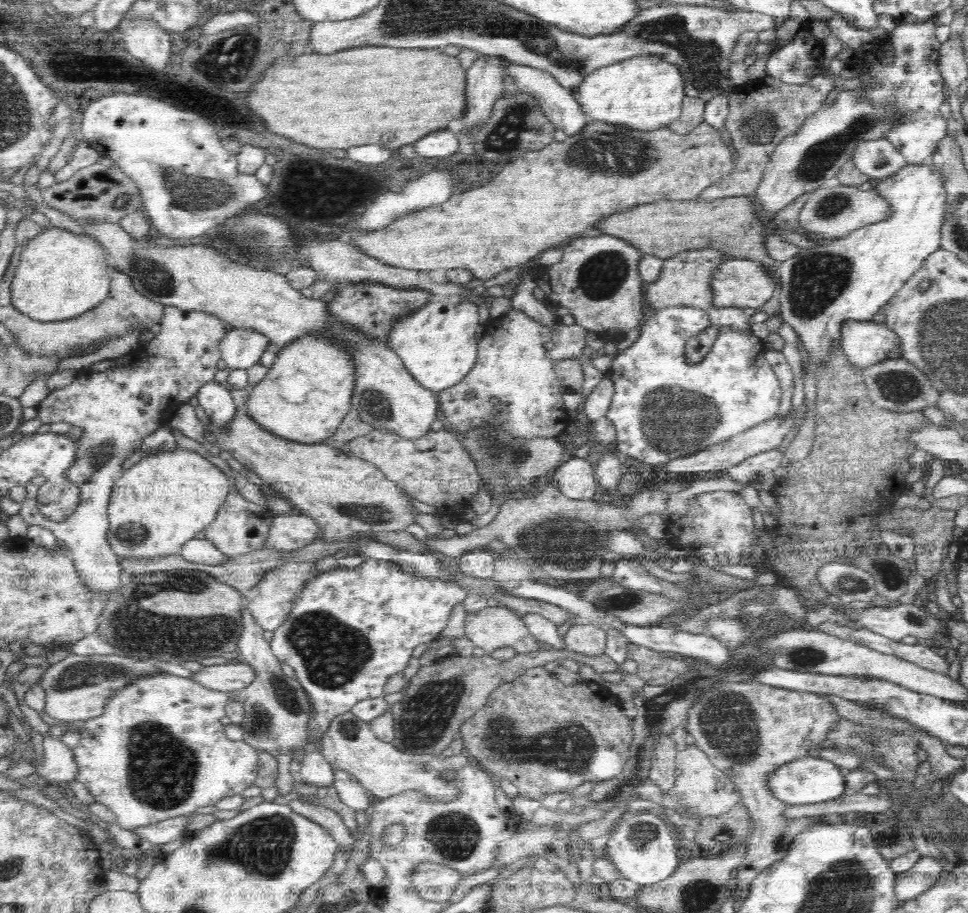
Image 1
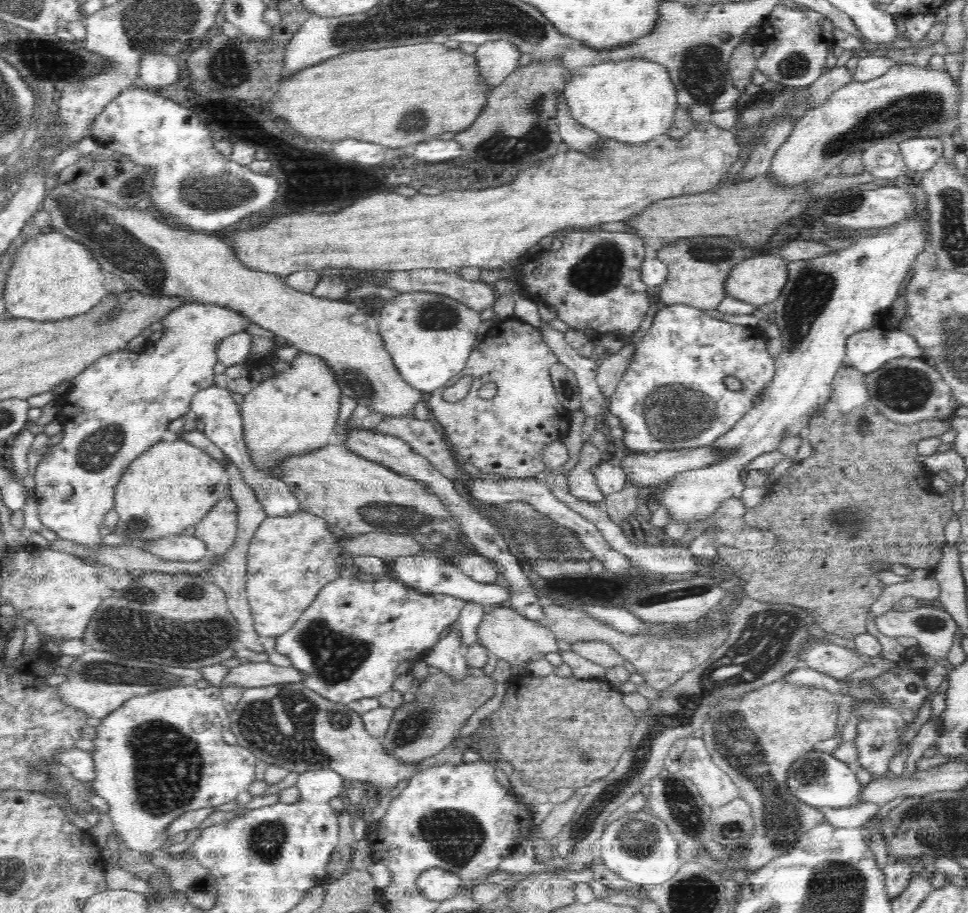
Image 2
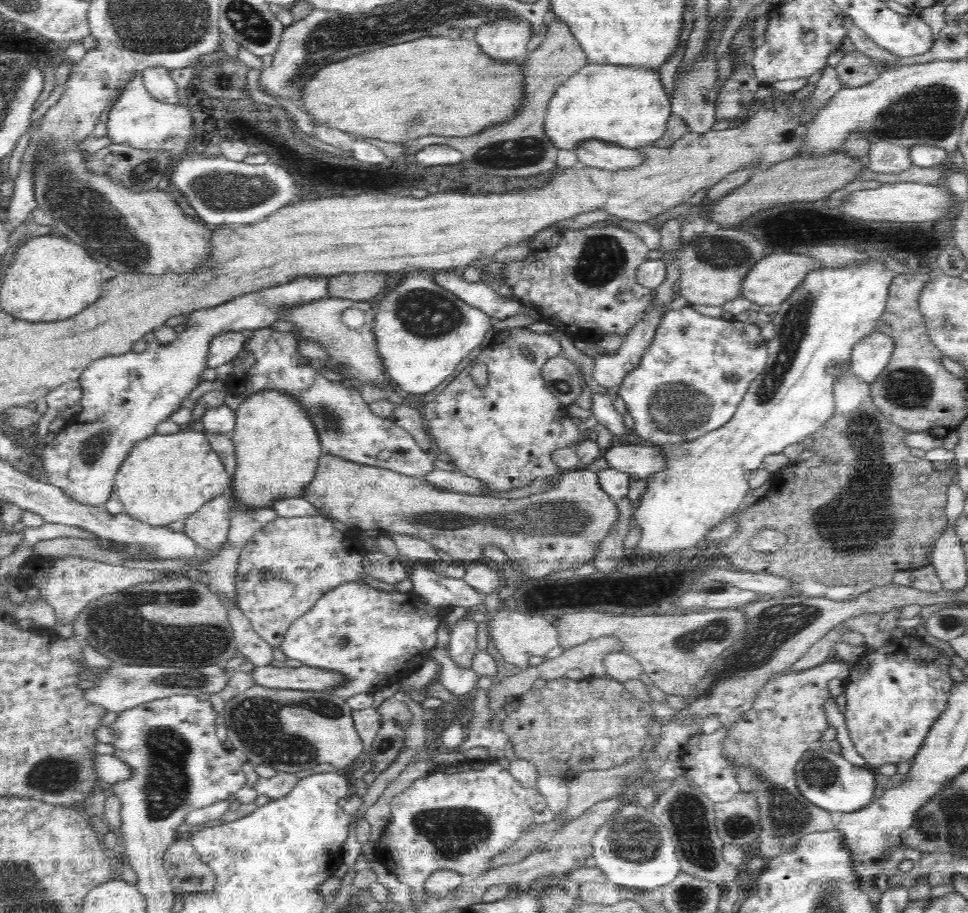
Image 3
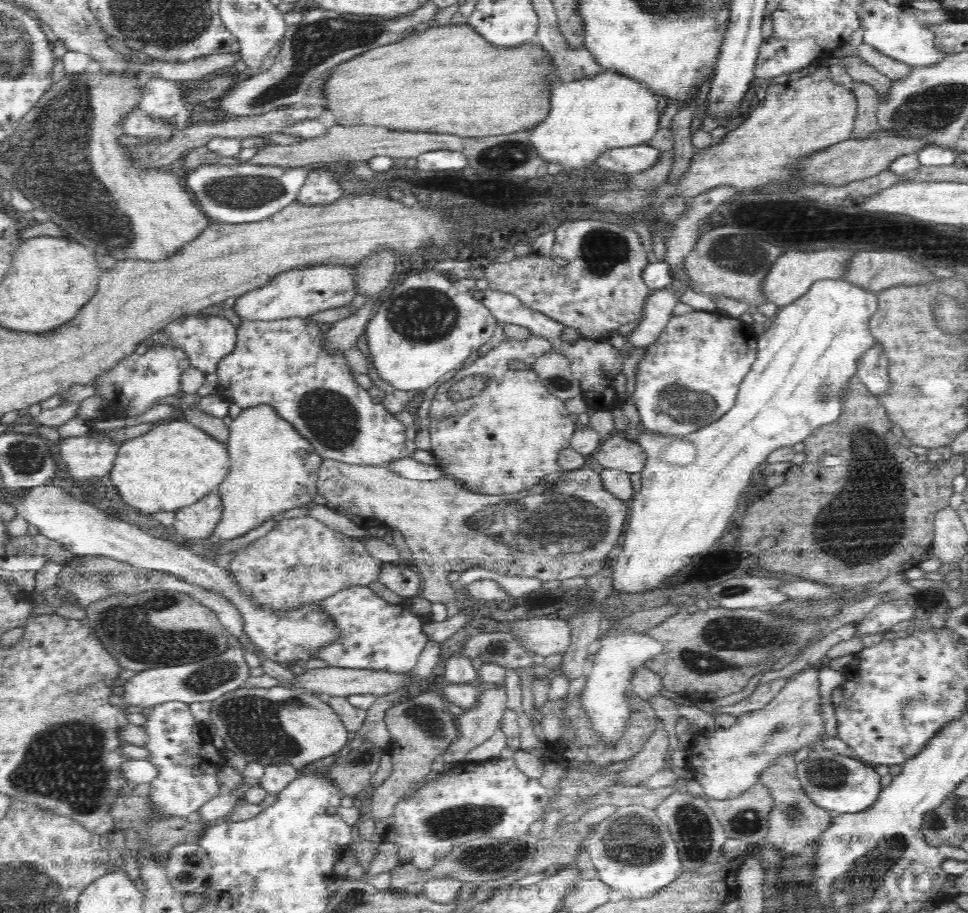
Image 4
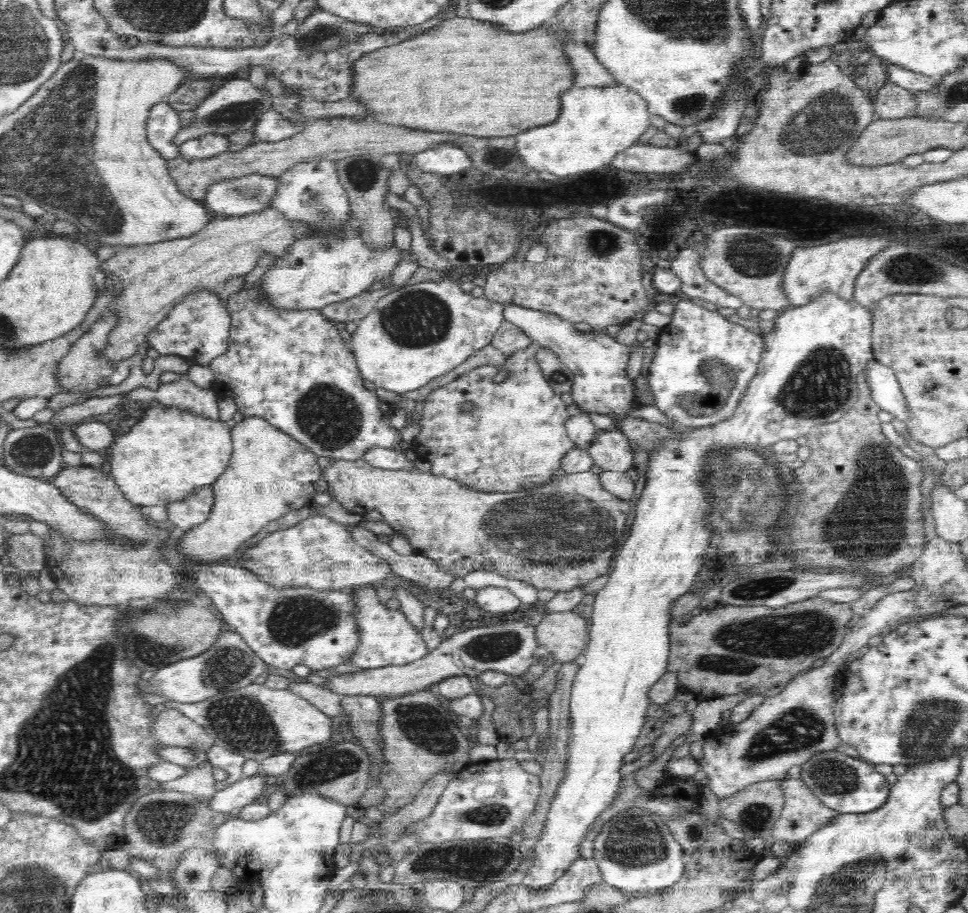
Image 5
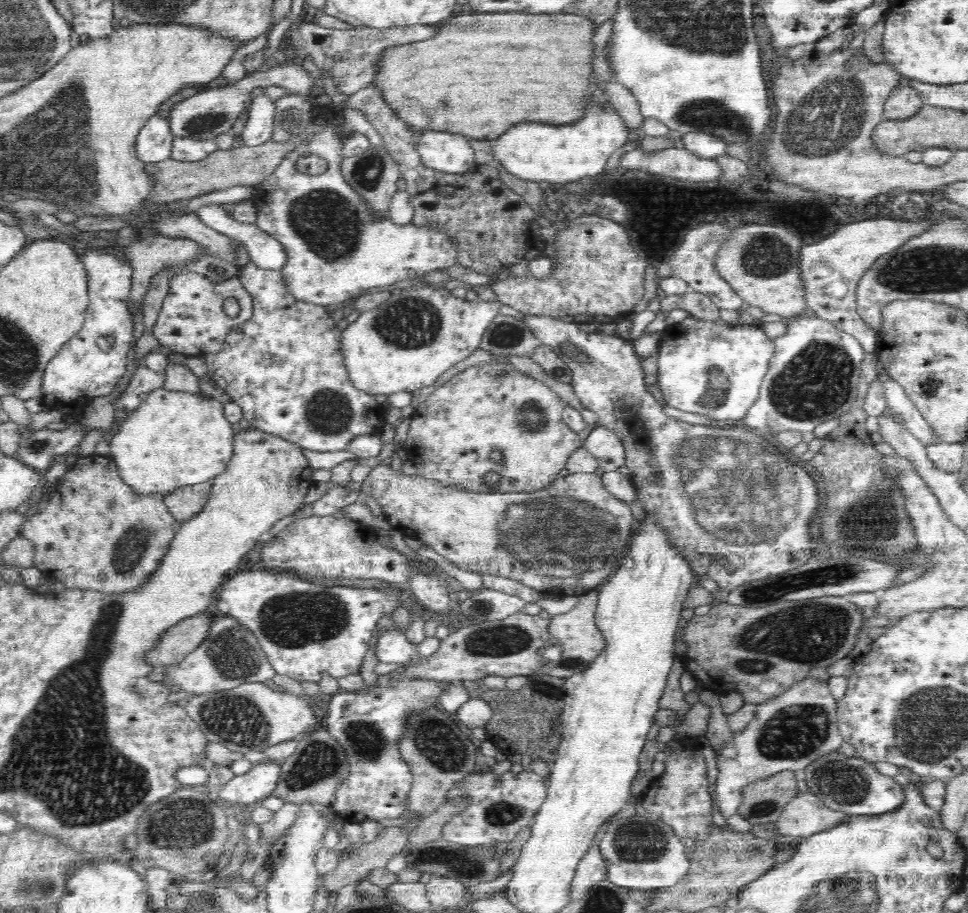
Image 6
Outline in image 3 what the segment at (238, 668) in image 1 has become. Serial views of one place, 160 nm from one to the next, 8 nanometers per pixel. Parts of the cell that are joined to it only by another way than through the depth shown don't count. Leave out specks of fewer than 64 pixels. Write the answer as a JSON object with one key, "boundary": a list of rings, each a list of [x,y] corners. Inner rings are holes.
{"boundary":[[[302,665],[300,667],[255,666],[251,673],[256,688],[265,690],[326,691],[345,681],[341,672]]]}

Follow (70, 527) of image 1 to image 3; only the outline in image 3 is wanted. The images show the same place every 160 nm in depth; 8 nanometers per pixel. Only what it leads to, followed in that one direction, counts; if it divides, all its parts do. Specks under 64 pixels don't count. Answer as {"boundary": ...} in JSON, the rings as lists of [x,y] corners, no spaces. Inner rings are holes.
{"boundary":[[[328,276],[296,277],[209,309],[193,310],[184,314],[186,328],[172,343],[148,341],[144,352],[93,360],[77,378],[83,390],[77,402],[82,410],[40,454],[42,480],[64,490],[70,499],[80,504],[105,504],[114,495],[116,472],[122,462],[141,441],[156,435],[163,420],[170,419],[182,401],[188,399],[188,394],[202,382],[204,370],[209,367],[206,356],[212,338],[226,332],[264,328],[279,319],[282,309],[329,297],[328,281]]]}

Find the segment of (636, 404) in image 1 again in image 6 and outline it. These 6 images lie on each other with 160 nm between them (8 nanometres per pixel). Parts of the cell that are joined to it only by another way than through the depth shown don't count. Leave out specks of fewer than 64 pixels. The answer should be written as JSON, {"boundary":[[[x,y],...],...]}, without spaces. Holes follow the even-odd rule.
{"boundary":[[[687,314],[680,322],[674,323],[666,330],[664,336],[660,339],[658,349],[656,386],[660,389],[660,392],[662,392],[663,400],[668,406],[673,406],[674,408],[678,408],[678,410],[683,410],[684,412],[692,414],[702,414],[702,416],[708,416],[708,418],[712,418],[712,420],[738,420],[738,418],[744,418],[746,414],[748,414],[749,408],[759,397],[761,382],[766,376],[770,359],[775,351],[775,346],[773,339],[764,333],[762,326],[744,326],[740,324],[730,325],[725,322],[718,323],[706,319],[698,319],[694,317],[694,315]]]}

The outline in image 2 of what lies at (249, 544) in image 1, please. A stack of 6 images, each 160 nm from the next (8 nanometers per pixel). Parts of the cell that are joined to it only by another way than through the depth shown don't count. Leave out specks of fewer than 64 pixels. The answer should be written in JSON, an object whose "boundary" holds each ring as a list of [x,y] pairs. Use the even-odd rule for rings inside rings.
{"boundary":[[[229,497],[220,500],[210,508],[210,512],[194,525],[195,537],[206,543],[214,556],[228,553],[236,542],[238,532],[238,507]]]}

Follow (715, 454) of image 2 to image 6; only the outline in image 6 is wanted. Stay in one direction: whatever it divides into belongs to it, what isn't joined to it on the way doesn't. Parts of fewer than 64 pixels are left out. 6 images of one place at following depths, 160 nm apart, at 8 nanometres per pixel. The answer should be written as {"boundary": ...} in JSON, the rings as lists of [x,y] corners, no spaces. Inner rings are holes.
{"boundary":[[[601,425],[589,427],[582,439],[583,447],[599,461],[599,467],[606,472],[618,471],[626,463],[626,454],[621,439]]]}

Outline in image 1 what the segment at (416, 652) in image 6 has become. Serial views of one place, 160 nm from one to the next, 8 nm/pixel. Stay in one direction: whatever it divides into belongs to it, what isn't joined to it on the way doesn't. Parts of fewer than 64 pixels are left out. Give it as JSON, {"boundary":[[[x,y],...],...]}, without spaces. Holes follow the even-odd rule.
{"boundary":[[[367,558],[362,562],[361,566],[354,569],[344,569],[339,567],[338,569],[332,569],[328,572],[318,573],[310,582],[307,582],[299,592],[297,599],[294,601],[292,610],[288,613],[288,618],[283,620],[283,623],[273,631],[274,636],[269,642],[272,652],[283,662],[289,664],[295,672],[295,678],[300,683],[300,686],[307,692],[310,698],[311,712],[313,715],[309,720],[309,737],[304,746],[304,756],[301,758],[301,768],[296,776],[298,781],[303,784],[316,785],[318,787],[330,787],[334,780],[334,771],[332,765],[328,763],[328,760],[322,755],[322,749],[320,749],[320,740],[322,736],[326,734],[326,730],[330,728],[330,722],[334,718],[338,717],[338,714],[344,714],[344,712],[350,711],[354,705],[361,700],[370,698],[379,698],[385,695],[383,690],[386,684],[387,678],[404,670],[408,664],[408,660],[411,658],[414,648],[419,644],[426,644],[436,640],[440,637],[440,634],[447,627],[447,622],[454,605],[462,603],[468,595],[474,595],[472,591],[462,588],[458,583],[454,581],[446,581],[434,577],[422,577],[422,575],[414,575],[408,573],[408,571],[402,571],[394,562],[378,561],[375,559]]]}

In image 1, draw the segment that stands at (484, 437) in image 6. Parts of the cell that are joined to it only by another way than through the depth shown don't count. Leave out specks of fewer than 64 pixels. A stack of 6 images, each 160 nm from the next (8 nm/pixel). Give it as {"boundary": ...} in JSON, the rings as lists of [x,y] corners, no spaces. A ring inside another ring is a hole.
{"boundary":[[[514,308],[498,318],[491,318],[481,331],[478,341],[478,360],[472,366],[472,370],[458,384],[438,391],[438,406],[444,414],[441,418],[446,422],[445,425],[457,435],[464,435],[468,430],[478,428],[478,426],[486,426],[488,422],[494,422],[496,419],[497,424],[517,440],[562,436],[572,425],[572,421],[560,394],[559,380],[554,365],[559,360],[580,358],[582,350],[586,348],[586,334],[588,332],[587,328],[576,323],[570,326],[560,322],[556,325],[542,325],[534,317]],[[546,342],[552,342],[555,347],[546,351],[544,349]],[[468,392],[474,392],[475,397],[466,399],[465,396]],[[490,398],[498,398],[498,404],[493,404]]]}

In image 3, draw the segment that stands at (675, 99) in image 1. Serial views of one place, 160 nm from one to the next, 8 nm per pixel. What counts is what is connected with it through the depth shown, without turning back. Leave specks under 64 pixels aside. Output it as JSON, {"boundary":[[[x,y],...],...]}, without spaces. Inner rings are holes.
{"boundary":[[[588,63],[574,77],[566,80],[550,99],[544,120],[546,137],[558,150],[574,150],[580,141],[596,139],[623,147],[638,148],[650,145],[666,132],[668,118],[672,115],[671,98],[657,70],[648,67],[597,65]]]}

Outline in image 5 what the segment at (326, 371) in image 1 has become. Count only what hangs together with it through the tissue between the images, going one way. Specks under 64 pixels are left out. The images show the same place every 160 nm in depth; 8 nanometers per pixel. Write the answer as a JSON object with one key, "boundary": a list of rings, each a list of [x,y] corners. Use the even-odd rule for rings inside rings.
{"boundary":[[[245,417],[230,430],[230,434],[233,441],[233,454],[229,466],[212,485],[215,500],[208,520],[190,528],[176,541],[176,548],[181,554],[187,556],[189,562],[220,565],[220,560],[233,556],[242,543],[258,534],[264,525],[288,514],[291,510],[308,506],[315,495],[314,483],[321,479],[317,457],[306,449],[306,446],[271,426],[264,418]]]}

